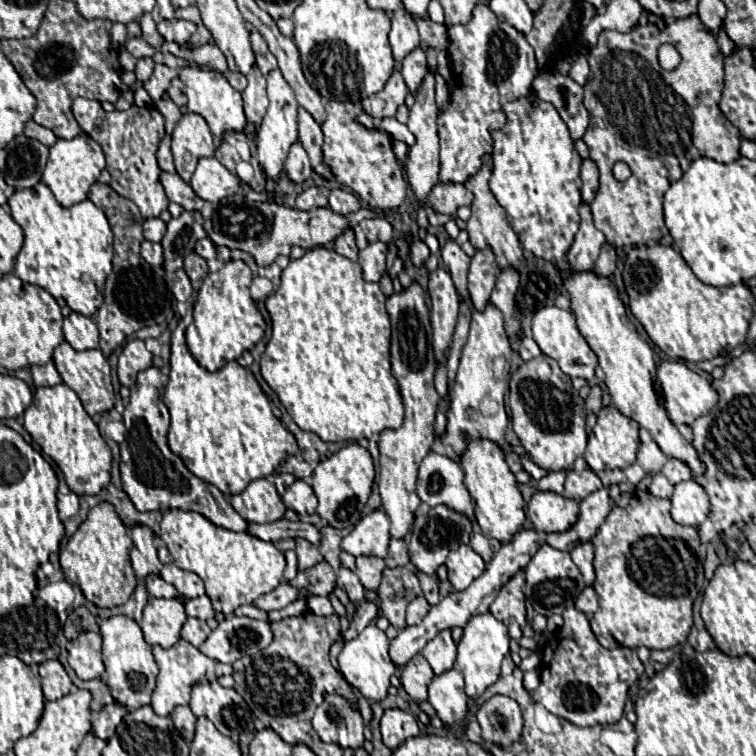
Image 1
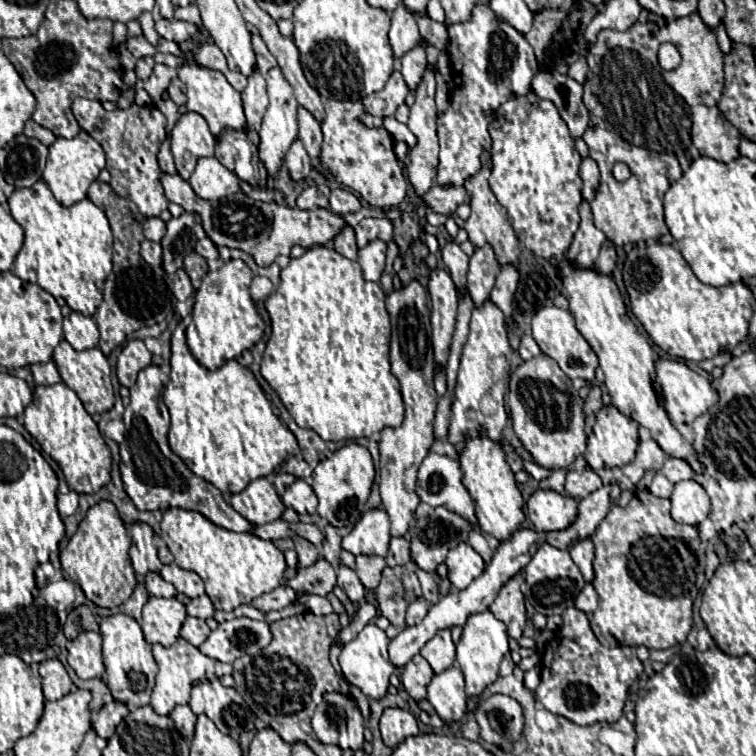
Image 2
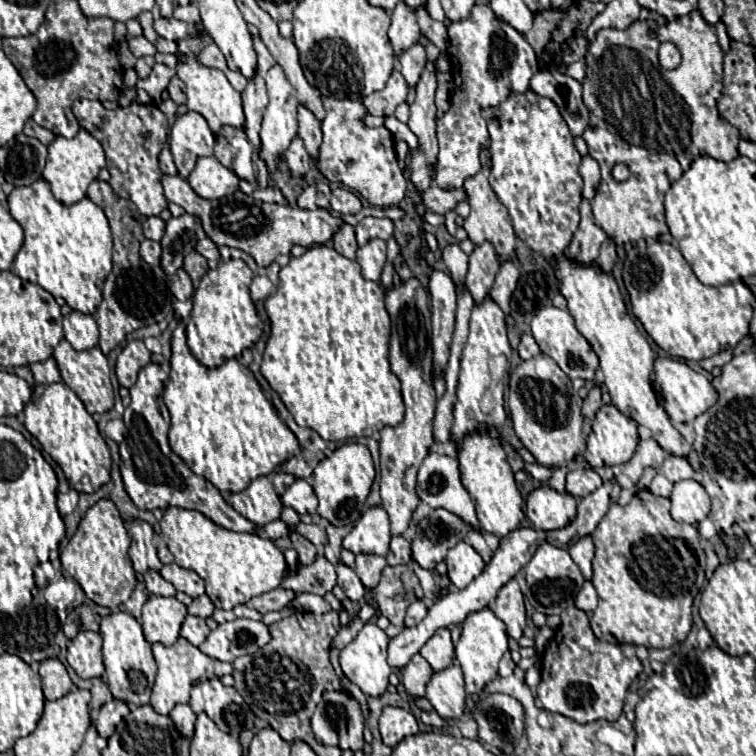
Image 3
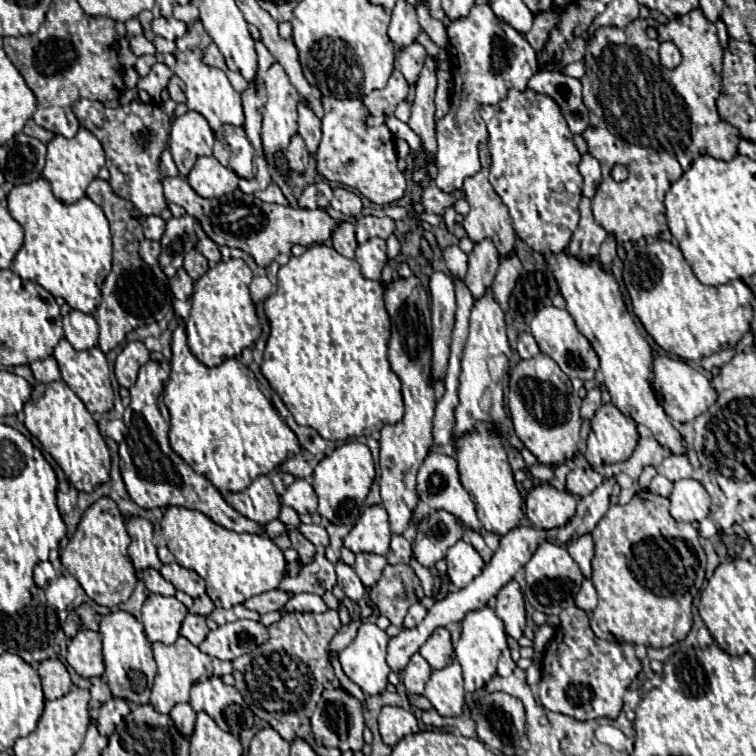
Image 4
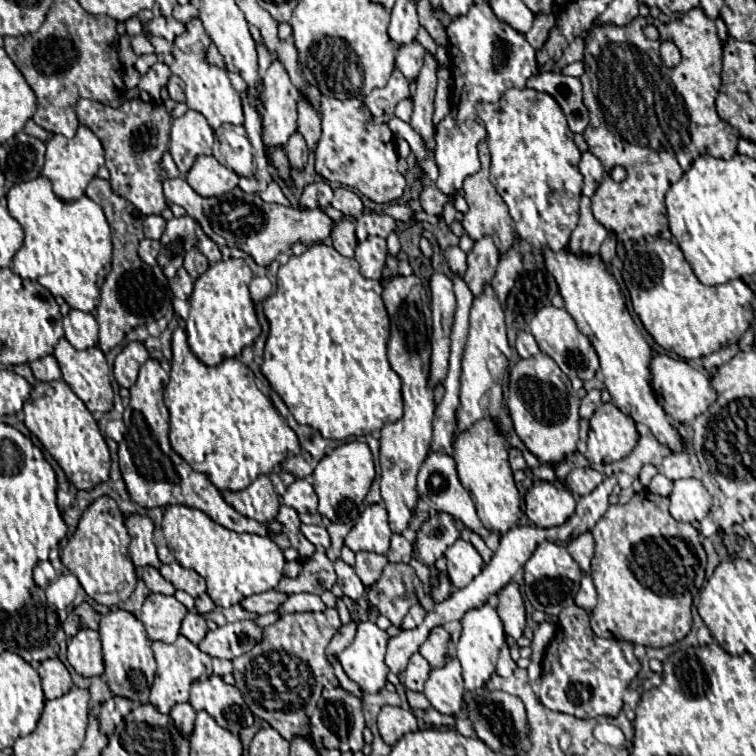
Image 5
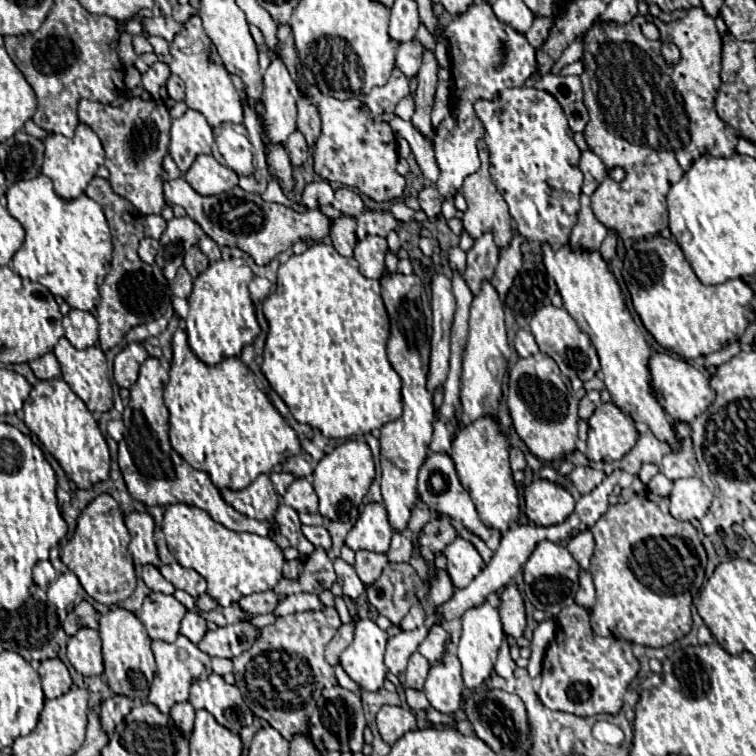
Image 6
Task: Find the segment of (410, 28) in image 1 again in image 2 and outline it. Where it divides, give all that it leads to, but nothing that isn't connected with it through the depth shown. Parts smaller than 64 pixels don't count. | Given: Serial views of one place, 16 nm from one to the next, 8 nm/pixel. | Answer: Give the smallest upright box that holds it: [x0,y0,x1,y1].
[388,2,420,58]

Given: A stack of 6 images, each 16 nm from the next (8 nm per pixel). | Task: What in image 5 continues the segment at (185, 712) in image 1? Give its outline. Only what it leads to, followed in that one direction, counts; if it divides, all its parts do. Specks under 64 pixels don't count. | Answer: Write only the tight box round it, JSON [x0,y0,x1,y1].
[170,702,196,736]

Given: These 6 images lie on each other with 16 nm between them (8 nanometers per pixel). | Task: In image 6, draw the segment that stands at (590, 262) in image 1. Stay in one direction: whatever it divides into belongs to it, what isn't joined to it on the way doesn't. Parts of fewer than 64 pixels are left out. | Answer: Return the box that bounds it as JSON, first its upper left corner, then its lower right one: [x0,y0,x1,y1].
[570,196,608,250]

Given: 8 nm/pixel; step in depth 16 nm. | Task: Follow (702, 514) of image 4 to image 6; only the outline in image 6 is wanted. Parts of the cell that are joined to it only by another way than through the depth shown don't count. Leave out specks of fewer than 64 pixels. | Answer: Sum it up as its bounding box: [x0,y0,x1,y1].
[672,478,712,520]

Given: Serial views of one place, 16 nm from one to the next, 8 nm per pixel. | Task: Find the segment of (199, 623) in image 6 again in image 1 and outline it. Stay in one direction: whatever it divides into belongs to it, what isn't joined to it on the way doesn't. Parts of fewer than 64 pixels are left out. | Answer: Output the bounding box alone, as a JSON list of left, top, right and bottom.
[182,618,212,646]

